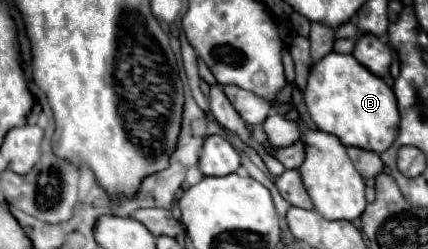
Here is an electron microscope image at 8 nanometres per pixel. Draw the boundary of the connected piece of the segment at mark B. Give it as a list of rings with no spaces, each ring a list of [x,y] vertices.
[[[332,51],[322,61],[314,63],[308,75],[304,103],[316,127],[338,135],[346,147],[384,153],[398,135],[400,113],[394,91],[382,77],[362,67],[362,63],[358,63],[352,55],[340,55]]]

